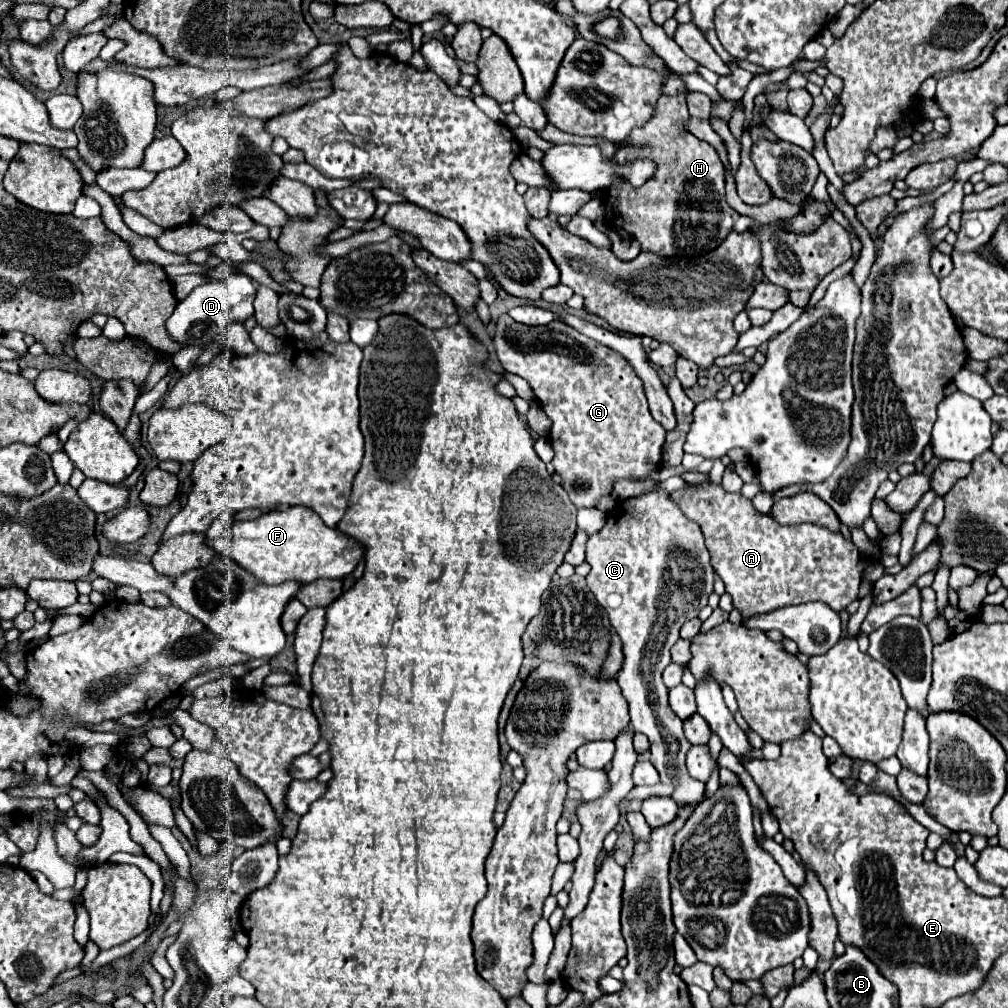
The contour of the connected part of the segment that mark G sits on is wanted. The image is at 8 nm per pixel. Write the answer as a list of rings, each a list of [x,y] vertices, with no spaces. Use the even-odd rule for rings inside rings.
[[[500,315],[498,321],[496,321],[496,327],[494,327],[494,349],[496,349],[496,355],[502,363],[502,367],[514,375],[520,375],[522,379],[526,379],[534,391],[534,397],[538,399],[542,411],[550,417],[552,421],[552,429],[548,433],[548,437],[552,435],[552,449],[554,449],[554,459],[552,459],[552,467],[556,471],[556,475],[560,475],[562,479],[562,487],[564,491],[570,495],[570,501],[582,509],[582,507],[596,507],[600,497],[604,495],[610,495],[612,489],[614,489],[614,481],[616,479],[640,479],[640,477],[648,477],[654,469],[658,469],[660,461],[662,461],[662,445],[666,441],[666,431],[662,429],[662,425],[652,417],[650,409],[648,409],[648,403],[646,403],[646,395],[644,395],[644,387],[642,383],[634,383],[636,381],[636,375],[632,371],[632,367],[628,365],[628,361],[624,361],[624,357],[620,357],[616,351],[608,349],[606,345],[578,333],[576,329],[572,329],[570,325],[562,323],[562,321],[552,321],[548,325],[542,325],[542,327],[528,327],[528,325],[520,325],[518,321],[512,321],[512,317],[508,315]]]

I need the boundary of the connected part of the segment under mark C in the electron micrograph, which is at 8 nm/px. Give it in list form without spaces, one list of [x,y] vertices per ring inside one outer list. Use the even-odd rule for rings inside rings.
[[[652,491],[616,503],[604,529],[588,539],[586,561],[592,567],[586,577],[588,589],[606,609],[622,639],[624,663],[616,681],[628,701],[630,725],[648,737],[650,763],[658,769],[660,781],[674,787],[670,797],[678,805],[698,805],[704,799],[704,783],[690,777],[686,769],[686,753],[692,745],[682,733],[682,721],[668,705],[662,671],[672,661],[670,649],[680,637],[680,627],[698,617],[712,591],[712,565],[700,527],[668,499],[666,491]],[[676,549],[684,551],[688,559],[668,563]]]

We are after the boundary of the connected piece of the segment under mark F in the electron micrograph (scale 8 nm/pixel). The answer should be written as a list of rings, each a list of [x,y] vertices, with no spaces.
[[[286,507],[252,521],[234,521],[226,537],[206,539],[206,545],[218,557],[230,557],[242,569],[248,569],[258,583],[266,585],[284,581],[306,585],[318,579],[342,579],[354,571],[364,553],[362,545],[326,527],[320,515],[308,507]]]

